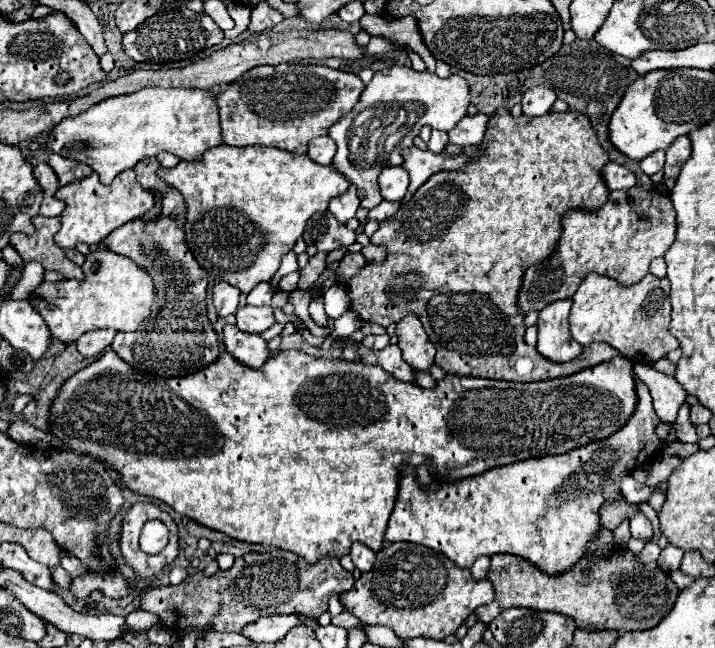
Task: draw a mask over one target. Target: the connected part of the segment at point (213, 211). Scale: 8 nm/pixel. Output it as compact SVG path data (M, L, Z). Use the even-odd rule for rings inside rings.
M221 144L221 148L207 150L201 160L179 162L175 168L159 168L157 174L175 186L187 202L185 236L195 260L215 278L237 286L243 294L249 294L259 282L269 282L281 266L287 252L293 250L301 238L307 220L315 212L325 212L329 200L341 196L349 188L349 180L335 170L333 164L319 166L307 154L291 156L279 148L245 146L235 148Z

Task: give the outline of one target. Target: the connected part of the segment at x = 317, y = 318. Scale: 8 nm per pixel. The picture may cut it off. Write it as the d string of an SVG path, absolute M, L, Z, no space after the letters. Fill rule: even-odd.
M315 297L309 305L309 313L312 319L321 327L327 326L328 320L324 310L323 297Z

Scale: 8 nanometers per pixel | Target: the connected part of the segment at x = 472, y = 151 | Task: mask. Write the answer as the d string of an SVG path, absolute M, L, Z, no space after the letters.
M417 146L403 148L403 168L409 172L409 178L411 178L409 190L407 190L407 200L435 172L453 170L453 166L455 166L455 170L459 170L459 168L467 166L471 160L479 158L481 152L483 152L483 146L465 146L459 154L447 154L445 150L431 152L431 150L421 150Z

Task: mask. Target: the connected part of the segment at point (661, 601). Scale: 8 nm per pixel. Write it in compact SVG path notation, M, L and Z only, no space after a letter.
M627 548L615 550L607 560L591 564L585 556L571 570L549 576L533 566L529 560L515 554L491 556L491 568L487 578L495 588L495 600L479 606L475 612L481 622L493 622L503 610L513 606L525 606L533 610L547 610L565 614L575 620L583 630L649 630L657 626L673 608L679 588L669 574L659 572L655 562L641 564Z

